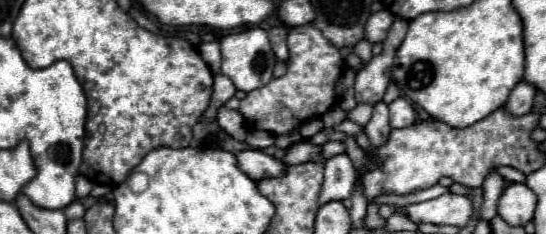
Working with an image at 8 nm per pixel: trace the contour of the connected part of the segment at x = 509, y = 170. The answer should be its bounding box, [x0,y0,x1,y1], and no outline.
[494,167,526,183]

